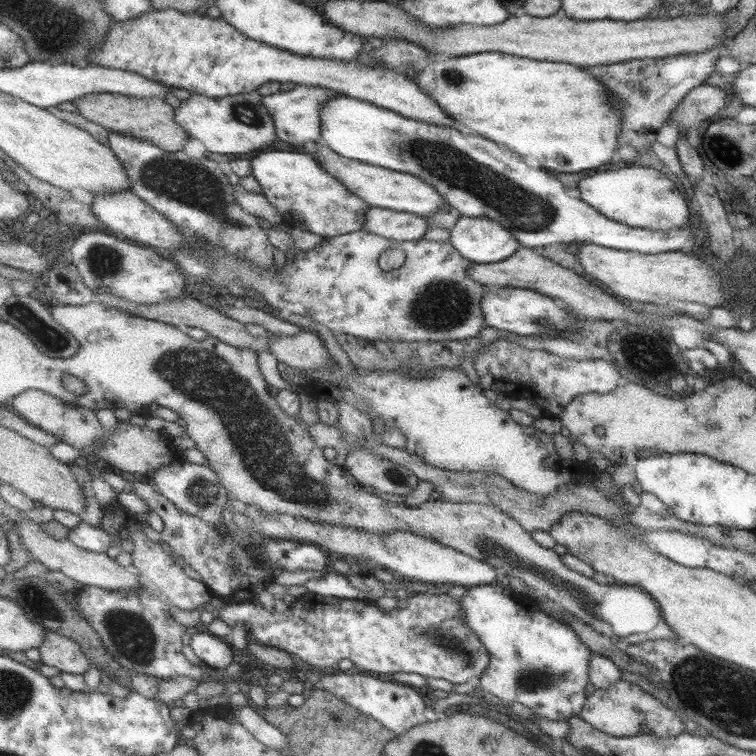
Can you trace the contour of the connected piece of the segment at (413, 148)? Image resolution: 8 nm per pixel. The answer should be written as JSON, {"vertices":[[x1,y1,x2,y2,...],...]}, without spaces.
{"vertices":[[342,95,340,98,332,98,324,104,324,111,322,111,323,120,323,136,325,140,329,143,336,152,339,152,342,156,347,156,351,159,361,160,370,164,375,164,376,166,383,166,386,168,391,168,392,170,406,172,412,174,412,176,418,176,422,180,427,181,428,184,435,188,440,196,443,196,445,202,448,205,452,205,457,208,462,215,469,217,480,217,489,218,490,220,495,220,499,222,504,228,507,228,515,237,516,240,521,244,522,247,529,247,530,249,547,249,555,242,590,242,590,244,597,244,598,246,605,248,612,248,618,251,633,251,641,254,658,254,670,251,681,251,684,248,684,244,688,242,688,238,691,236,694,238,694,234,690,227,682,228,671,228,670,230,657,230,653,231,645,228,634,228,615,220,610,220,606,218,603,214,600,214,595,208,592,208,588,203,584,202,581,198,572,198,566,191,567,187,564,184,554,178,554,176,548,173,548,170,542,168,531,168,526,165,522,158,516,152,504,152,502,148,498,148,494,142,482,138,482,136,474,136,472,132,468,131,468,134,462,134,460,130,454,130,454,128,446,128,444,125,437,125,429,123,428,121,414,120,412,117,407,117,401,115,399,112,388,110,388,108,382,108,379,105,372,104,372,102,367,102,366,100,360,100,353,98,352,96]]}

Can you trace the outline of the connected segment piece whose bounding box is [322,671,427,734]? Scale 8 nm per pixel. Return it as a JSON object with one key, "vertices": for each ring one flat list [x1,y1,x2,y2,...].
{"vertices":[[329,671,322,678,322,688,333,692,342,700,373,716,398,734,404,734,409,728,427,721,423,713,426,703,424,703,422,695,414,690,414,687,398,681,380,680,374,673]]}

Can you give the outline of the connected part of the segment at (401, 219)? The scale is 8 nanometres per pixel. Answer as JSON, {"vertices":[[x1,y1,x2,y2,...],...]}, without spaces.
{"vertices":[[370,207,365,229,397,241,420,240,429,229,424,216,389,208]]}

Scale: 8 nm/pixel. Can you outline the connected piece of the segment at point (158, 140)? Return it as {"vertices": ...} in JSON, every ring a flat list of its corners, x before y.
{"vertices":[[114,93,89,95,86,98,80,98,74,104,78,105,82,115,108,130,152,141,154,144,160,145,160,148,168,149,170,152,184,151,187,142,192,138,188,129,184,128,177,120,178,110,172,104,168,104,164,97,140,99]]}

